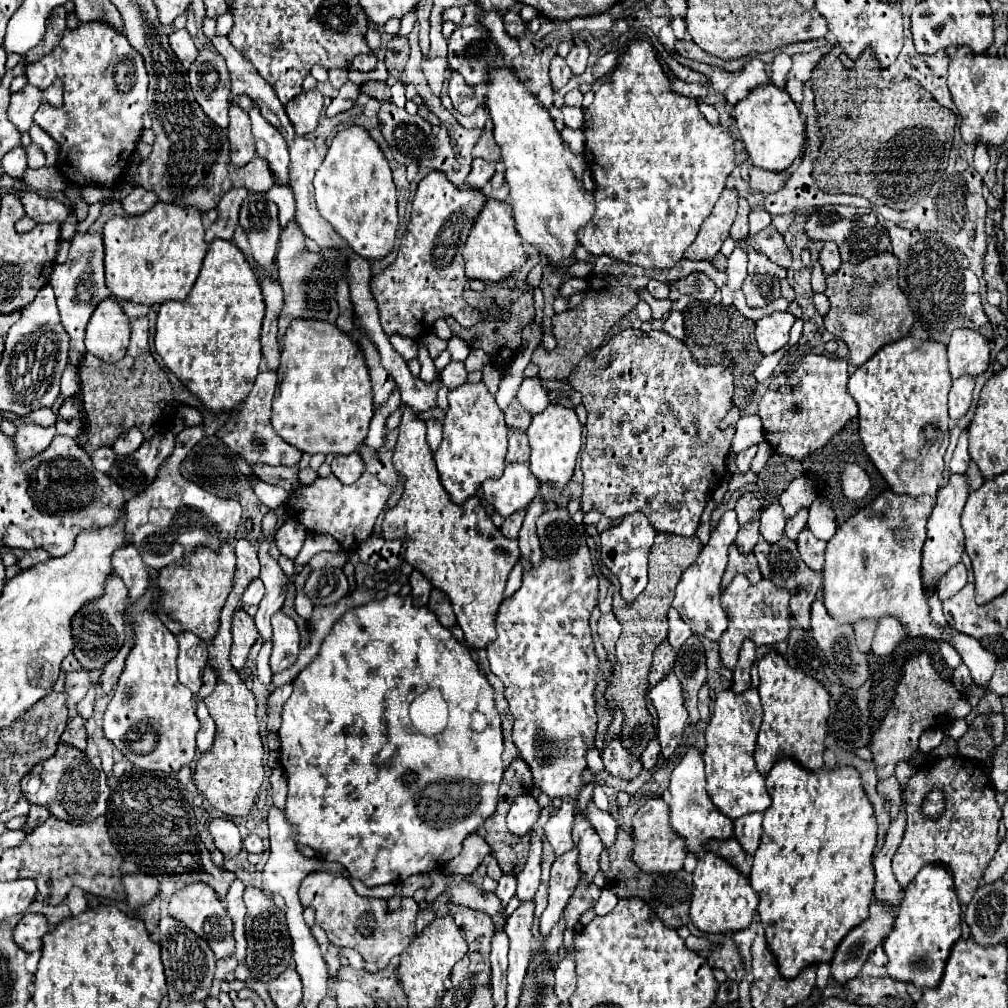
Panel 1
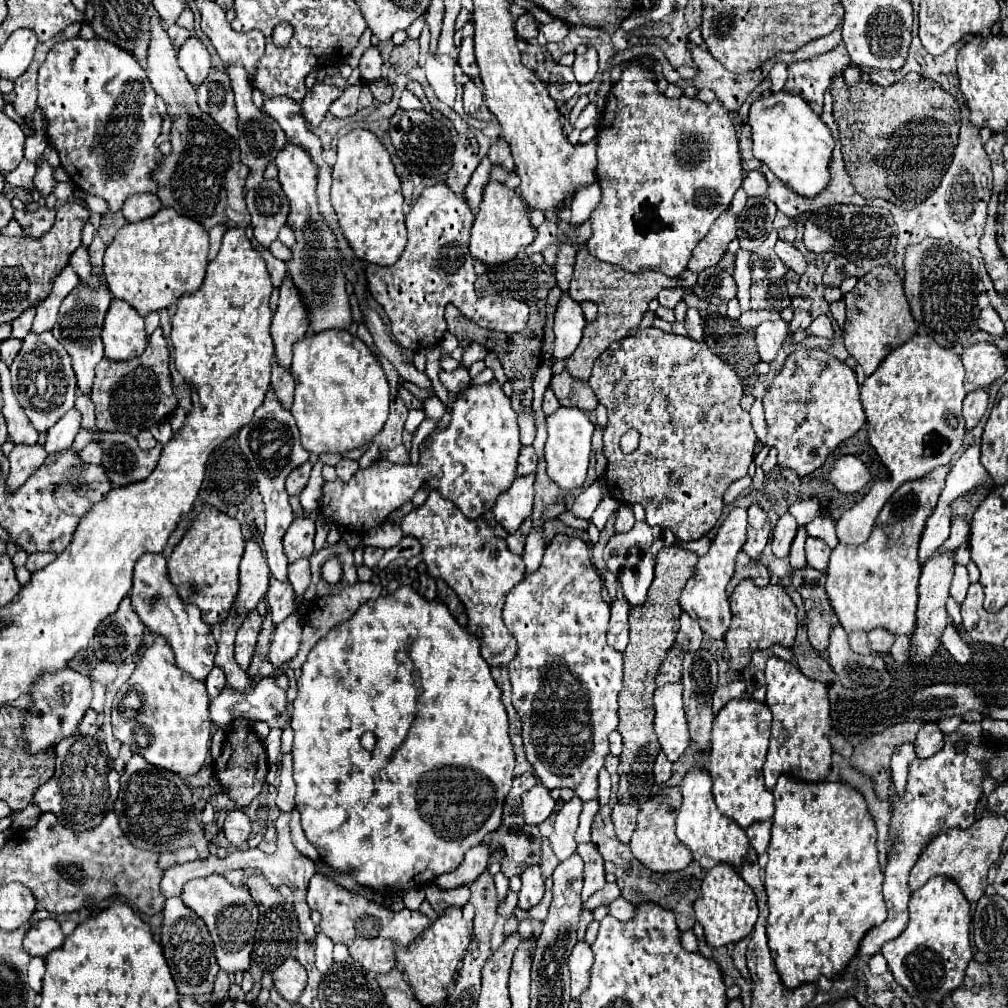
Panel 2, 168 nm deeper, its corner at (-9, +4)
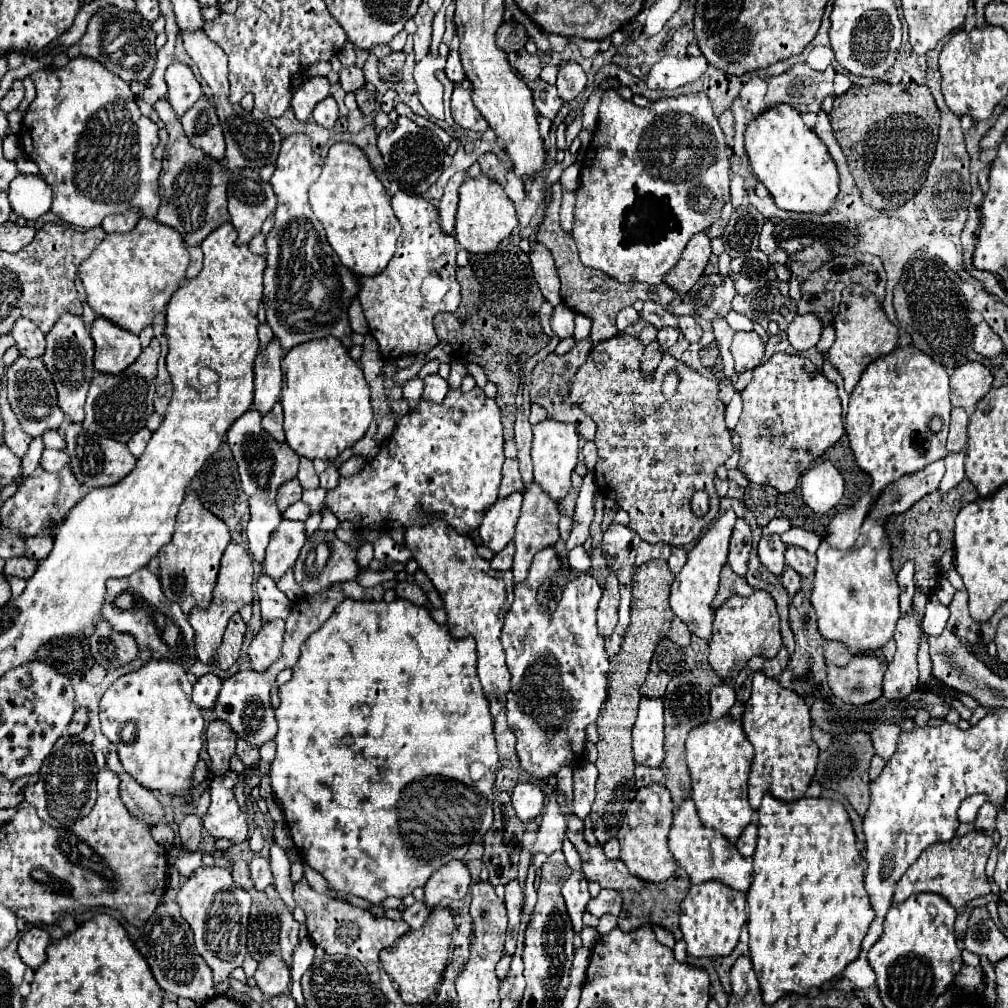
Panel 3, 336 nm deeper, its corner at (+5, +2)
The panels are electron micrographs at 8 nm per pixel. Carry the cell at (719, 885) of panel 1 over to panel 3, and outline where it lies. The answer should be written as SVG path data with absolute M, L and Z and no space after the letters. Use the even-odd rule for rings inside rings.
M705 881L691 885L687 897L681 903L681 923L679 929L687 943L687 953L691 957L727 957L733 953L741 927L747 921L747 901L745 893L733 891L717 881Z

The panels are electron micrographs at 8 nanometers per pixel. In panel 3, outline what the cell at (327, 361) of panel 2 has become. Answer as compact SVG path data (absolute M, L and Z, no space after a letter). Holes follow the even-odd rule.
M335 337L327 339L313 339L301 345L295 345L281 361L283 371L283 393L281 405L285 413L285 437L287 445L299 455L307 459L335 459L347 447L353 447L369 429L373 421L373 407L371 407L371 393L369 385L363 377L359 363L349 357L349 351L343 343Z

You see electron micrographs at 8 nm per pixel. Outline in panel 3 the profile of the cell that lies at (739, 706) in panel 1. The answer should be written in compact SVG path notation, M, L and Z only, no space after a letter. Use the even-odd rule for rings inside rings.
M729 715L709 721L709 723L705 723L705 727L697 727L689 733L685 761L687 761L689 775L691 775L691 799L695 803L697 815L705 827L721 831L721 835L725 835L731 843L737 843L741 831L753 819L753 809L749 807L748 801L748 776L751 759L753 759L753 745L745 739L741 721L733 721Z

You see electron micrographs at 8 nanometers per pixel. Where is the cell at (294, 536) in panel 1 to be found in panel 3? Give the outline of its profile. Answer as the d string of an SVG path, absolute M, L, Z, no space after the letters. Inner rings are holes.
M283 519L273 531L271 541L267 545L265 573L271 575L275 581L281 579L283 573L295 565L299 551L305 545L305 539L305 523Z

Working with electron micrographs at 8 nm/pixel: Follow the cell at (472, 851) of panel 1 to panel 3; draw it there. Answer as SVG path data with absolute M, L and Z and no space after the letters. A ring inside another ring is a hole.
M453 861L447 863L445 867L441 867L441 871L437 871L437 875L433 875L423 891L425 891L425 905L429 909L433 909L435 905L439 905L443 899L463 899L469 891L469 871L461 861Z

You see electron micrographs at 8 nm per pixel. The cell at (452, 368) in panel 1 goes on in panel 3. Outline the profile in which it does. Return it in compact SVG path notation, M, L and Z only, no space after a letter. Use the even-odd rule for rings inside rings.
M429 375L423 379L425 381L425 389L423 389L423 399L425 401L433 401L433 403L441 403L445 393L447 393L447 381L439 375Z

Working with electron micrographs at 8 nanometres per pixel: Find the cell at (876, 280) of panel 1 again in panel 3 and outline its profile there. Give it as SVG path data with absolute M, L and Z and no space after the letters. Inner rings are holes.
M857 283L847 285L843 291L839 313L835 317L835 343L827 351L829 363L841 373L845 381L845 391L851 393L867 365L871 365L875 359L883 355L889 355L895 347L897 347L897 327L885 317L885 311L877 303L877 299Z

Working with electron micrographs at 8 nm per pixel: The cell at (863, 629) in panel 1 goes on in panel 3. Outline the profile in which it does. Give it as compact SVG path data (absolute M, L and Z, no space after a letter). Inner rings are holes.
M833 641L825 643L825 663L845 667L851 661L851 657L853 655L849 653L849 649L841 647L841 643L833 643Z

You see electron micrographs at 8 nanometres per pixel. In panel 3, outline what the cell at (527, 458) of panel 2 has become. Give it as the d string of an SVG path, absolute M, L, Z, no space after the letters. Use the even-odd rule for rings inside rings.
M505 459L505 465L503 465L503 481L501 481L501 489L499 489L499 497L509 497L511 493L515 491L523 491L523 481L521 481L521 475L519 475L519 465L515 459Z

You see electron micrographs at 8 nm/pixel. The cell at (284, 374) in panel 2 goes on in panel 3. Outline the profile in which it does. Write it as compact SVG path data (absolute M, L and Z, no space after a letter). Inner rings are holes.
M275 403L271 415L265 415L265 417L263 417L261 427L263 427L277 443L285 443L285 435L283 435L283 409L281 409L281 403Z

